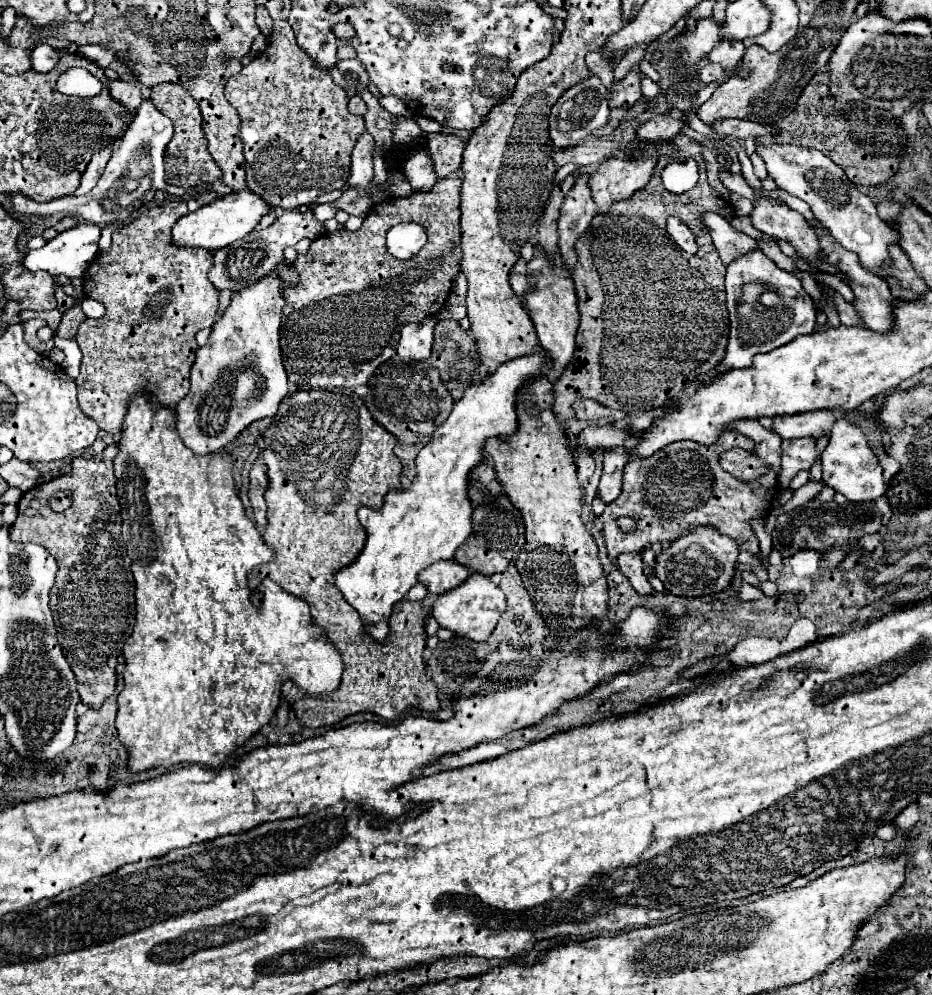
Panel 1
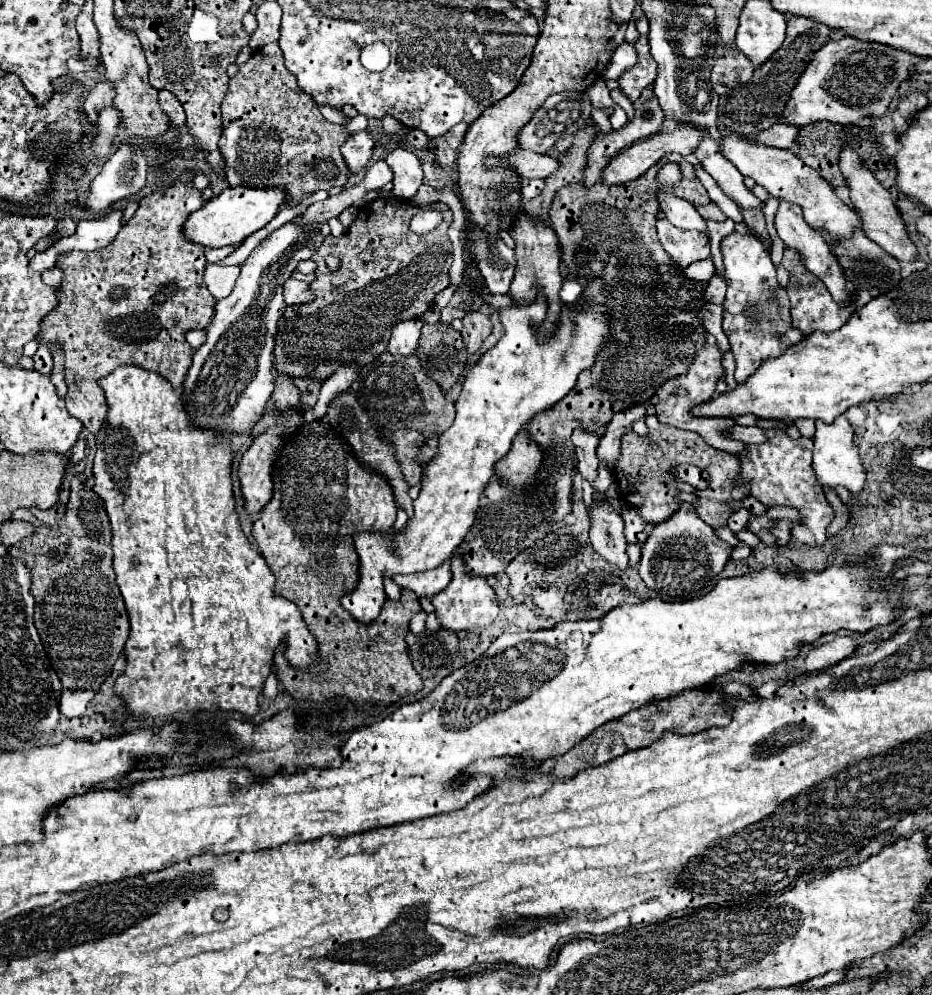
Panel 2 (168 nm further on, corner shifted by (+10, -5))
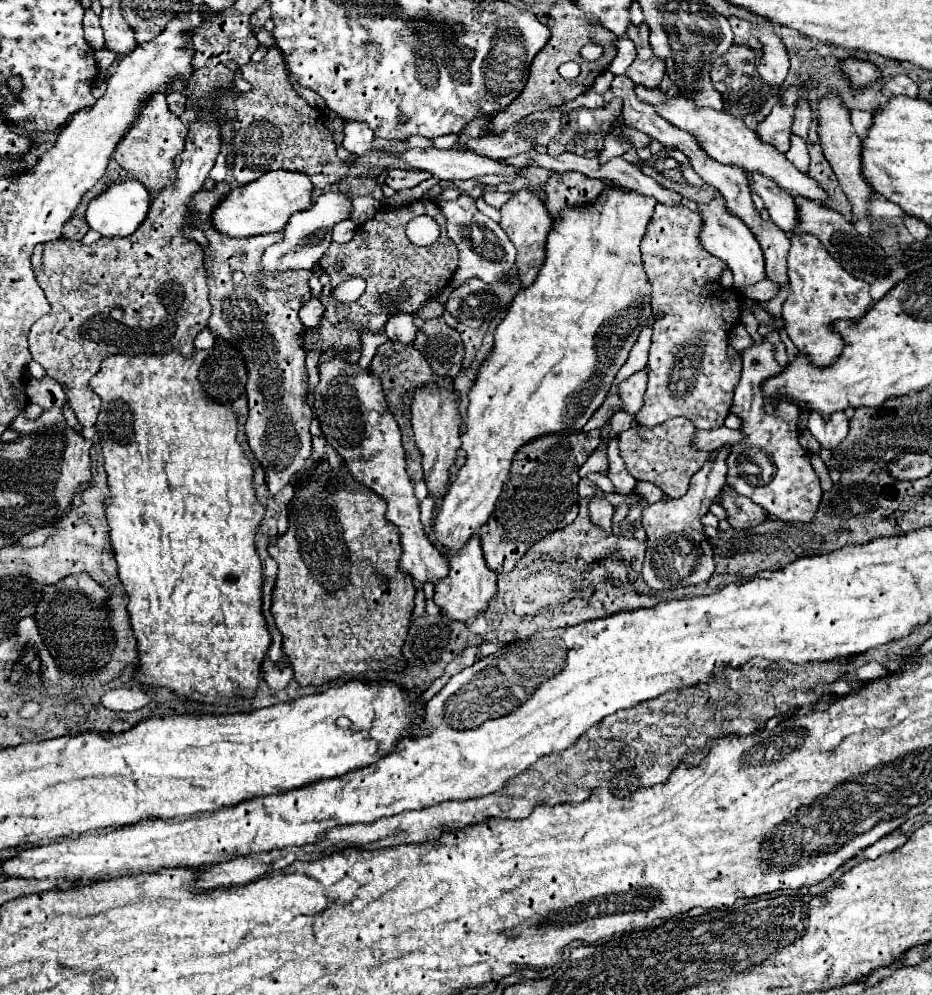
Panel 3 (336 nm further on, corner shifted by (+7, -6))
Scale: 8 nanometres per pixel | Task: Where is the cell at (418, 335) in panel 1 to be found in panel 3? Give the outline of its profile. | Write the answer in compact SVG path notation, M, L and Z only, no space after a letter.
M399 314L397 318L389 318L389 322L385 326L385 334L389 336L391 342L413 344L413 340L417 336L415 318L411 314Z

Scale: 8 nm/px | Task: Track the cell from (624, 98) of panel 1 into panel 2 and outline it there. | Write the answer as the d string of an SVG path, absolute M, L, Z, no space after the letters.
M640 35L638 41L634 43L634 49L638 53L638 63L634 67L630 67L626 73L620 75L618 83L620 83L620 89L624 91L624 95L630 99L630 101L636 101L642 93L644 87L652 85L654 83L654 77L656 77L656 61L652 59L650 55L650 49L648 49L648 37L646 35Z

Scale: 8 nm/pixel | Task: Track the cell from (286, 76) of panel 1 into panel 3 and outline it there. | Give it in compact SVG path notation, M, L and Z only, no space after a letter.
M271 46L263 60L247 62L245 66L241 66L241 72L243 78L251 84L251 90L235 94L235 180L239 184L249 184L273 170L303 172L315 188L335 186L337 182L345 180L349 164L345 164L337 156L333 132L323 124L319 110L311 108L289 82L281 50L277 46Z

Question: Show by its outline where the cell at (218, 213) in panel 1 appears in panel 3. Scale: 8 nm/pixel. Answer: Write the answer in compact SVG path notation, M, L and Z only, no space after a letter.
M275 170L271 174L261 176L255 182L245 186L233 188L211 212L211 224L217 232L231 236L231 238L251 238L259 234L271 234L285 228L285 222L291 218L293 212L309 208L313 184L301 172L287 172Z

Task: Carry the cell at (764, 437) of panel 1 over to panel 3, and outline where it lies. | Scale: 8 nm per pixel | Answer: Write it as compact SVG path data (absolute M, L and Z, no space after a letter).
M657 204L655 214L647 226L647 232L641 242L641 258L643 268L647 272L647 280L651 286L651 308L653 312L663 312L665 316L655 320L653 326L653 344L649 350L649 384L645 392L645 406L641 414L637 414L637 422L641 426L653 428L663 424L669 418L689 418L697 430L713 430L723 426L725 416L729 414L729 406L733 402L733 390L739 382L741 374L741 358L729 360L727 348L727 332L739 320L739 296L733 290L727 290L719 284L719 274L725 262L713 254L709 254L699 240L703 228L703 220L699 214L687 210L685 206L665 206Z

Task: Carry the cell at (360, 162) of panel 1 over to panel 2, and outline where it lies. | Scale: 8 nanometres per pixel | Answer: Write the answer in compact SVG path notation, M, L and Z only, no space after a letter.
M368 131L352 133L350 137L346 137L344 145L340 147L352 173L358 173L360 169L366 167L366 163L372 159L372 149L374 149L374 141Z

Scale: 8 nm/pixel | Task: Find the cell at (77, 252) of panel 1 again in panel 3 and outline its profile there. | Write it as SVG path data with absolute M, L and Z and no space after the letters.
M125 180L119 184L109 186L101 196L93 198L87 208L87 224L91 230L99 232L105 238L113 236L129 236L137 230L137 226L145 220L149 210L149 194L141 182Z

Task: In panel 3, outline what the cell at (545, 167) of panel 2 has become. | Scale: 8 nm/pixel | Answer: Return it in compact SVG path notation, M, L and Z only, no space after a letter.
M413 148L413 150L405 150L401 154L401 160L407 162L409 168L417 168L417 170L427 170L431 172L435 178L439 180L471 180L471 178L481 178L481 176L491 176L491 174L497 174L497 176L503 176L507 182L515 182L519 176L521 176L521 170L523 168L517 168L517 166L511 166L503 160L493 160L489 156L481 156L481 154L475 154L471 150L461 150L461 148L451 148L451 150L437 150L437 148Z

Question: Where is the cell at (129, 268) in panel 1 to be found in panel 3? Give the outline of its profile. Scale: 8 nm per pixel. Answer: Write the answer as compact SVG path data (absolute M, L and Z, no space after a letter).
M215 122L191 124L175 182L155 196L145 222L131 236L101 238L91 246L65 238L45 244L43 266L35 274L51 310L33 324L27 338L29 350L45 372L63 386L83 428L93 428L97 422L101 398L91 390L89 380L107 356L167 354L171 350L189 356L195 352L195 336L207 328L211 304L203 266L205 250L185 238L181 228L191 226L189 202L203 190L219 150Z

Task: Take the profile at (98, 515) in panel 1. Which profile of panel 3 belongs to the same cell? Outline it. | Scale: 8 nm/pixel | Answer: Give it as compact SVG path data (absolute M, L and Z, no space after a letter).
M73 574L57 584L43 586L41 594L35 622L57 668L81 678L103 670L111 660L117 642L111 628L111 610L107 610L109 590L95 582L89 574Z

